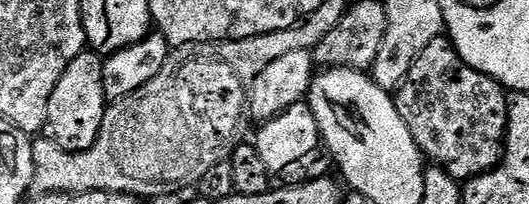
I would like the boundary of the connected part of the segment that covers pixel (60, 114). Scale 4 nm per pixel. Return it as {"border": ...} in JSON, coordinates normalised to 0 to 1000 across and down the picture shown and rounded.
{"border":[[[161,240],[153,270],[140,279],[140,299],[132,299],[132,319],[125,319],[125,358],[110,377],[110,417],[102,417],[102,456],[95,456],[81,676],[102,691],[102,711],[127,740],[161,740],[185,691],[197,554],[208,520],[200,436],[193,436],[195,314],[197,289],[183,255]]]}

